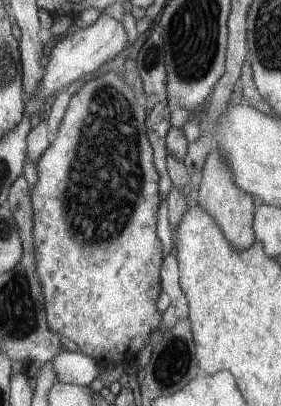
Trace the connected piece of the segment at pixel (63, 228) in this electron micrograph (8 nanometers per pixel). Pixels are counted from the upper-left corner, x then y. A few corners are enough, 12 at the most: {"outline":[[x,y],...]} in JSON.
{"outline":[[71,95],[30,191],[48,329],[148,344],[163,260],[145,109]]}

